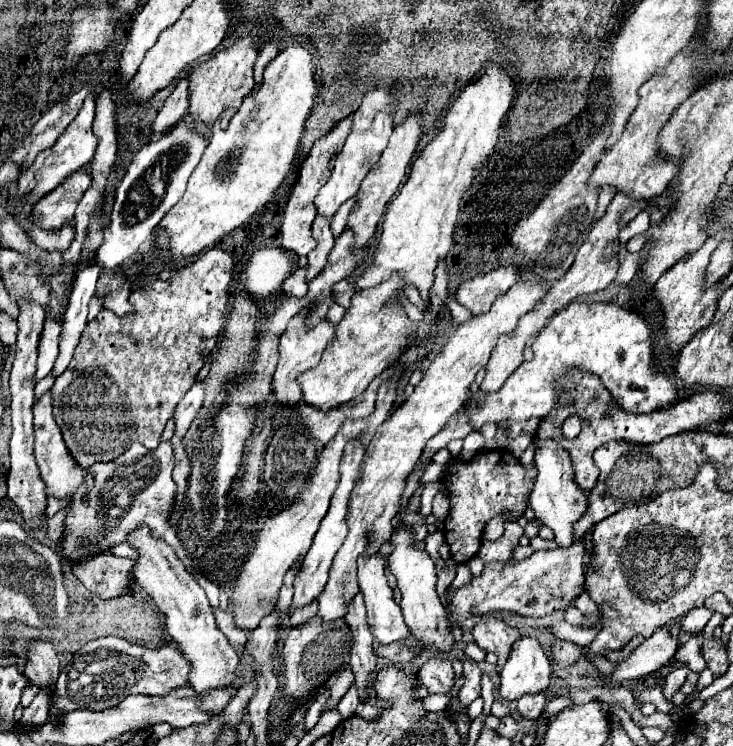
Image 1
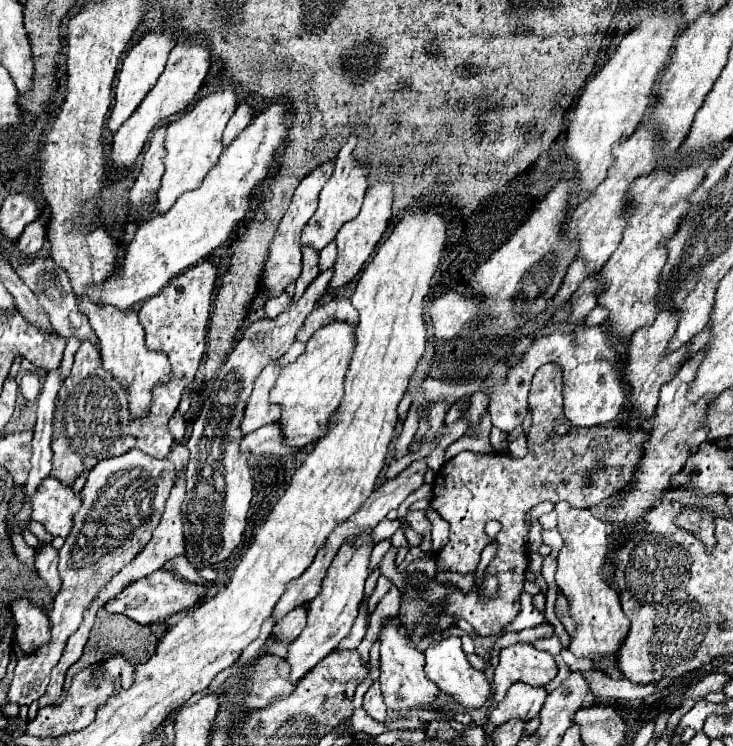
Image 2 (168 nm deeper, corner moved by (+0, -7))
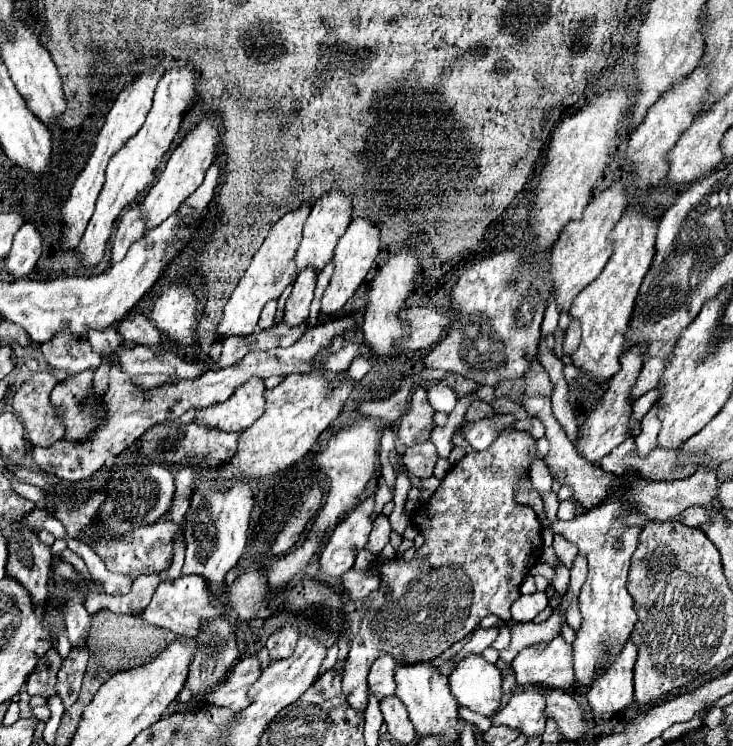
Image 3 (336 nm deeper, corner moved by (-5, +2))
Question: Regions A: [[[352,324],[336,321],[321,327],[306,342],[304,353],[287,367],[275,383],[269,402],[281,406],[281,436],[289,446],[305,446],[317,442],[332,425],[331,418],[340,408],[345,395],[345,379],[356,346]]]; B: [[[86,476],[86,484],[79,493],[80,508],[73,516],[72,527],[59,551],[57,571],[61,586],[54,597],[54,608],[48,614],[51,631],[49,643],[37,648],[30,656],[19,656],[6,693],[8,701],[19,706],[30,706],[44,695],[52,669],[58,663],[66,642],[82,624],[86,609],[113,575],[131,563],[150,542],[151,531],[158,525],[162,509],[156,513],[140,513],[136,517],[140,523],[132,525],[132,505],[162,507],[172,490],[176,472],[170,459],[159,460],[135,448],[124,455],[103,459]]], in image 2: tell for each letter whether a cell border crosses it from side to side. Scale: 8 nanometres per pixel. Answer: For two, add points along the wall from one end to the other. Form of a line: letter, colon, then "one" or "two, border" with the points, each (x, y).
A: one
B: one

